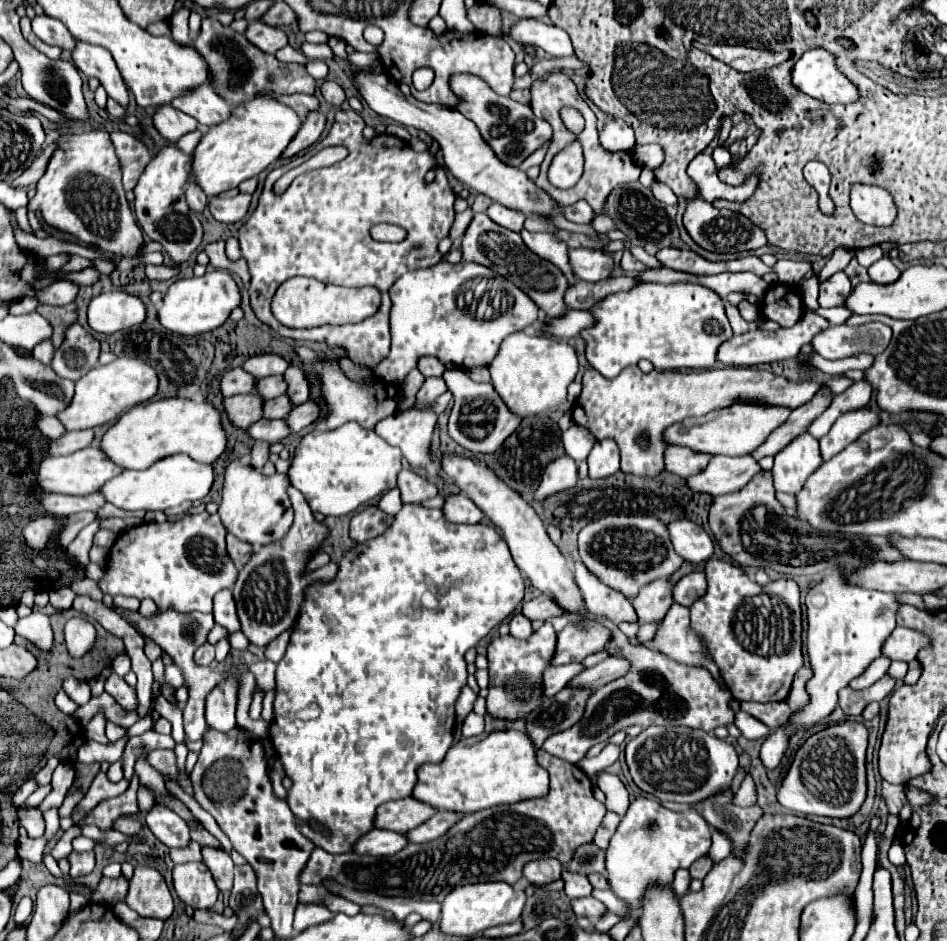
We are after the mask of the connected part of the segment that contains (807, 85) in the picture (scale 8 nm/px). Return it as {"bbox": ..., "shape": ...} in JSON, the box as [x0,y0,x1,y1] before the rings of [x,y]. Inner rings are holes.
{"bbox":[793,49,859,103],"shape":[[[809,49],[793,67],[793,83],[807,95],[825,103],[853,103],[859,99],[857,85],[835,65],[835,55],[827,49]]]}

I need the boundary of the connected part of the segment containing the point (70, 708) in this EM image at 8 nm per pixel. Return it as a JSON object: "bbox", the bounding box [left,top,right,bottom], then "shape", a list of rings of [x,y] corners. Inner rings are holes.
{"bbox":[55,689,77,715],"shape":[[[63,689],[57,693],[55,703],[57,703],[57,707],[59,707],[63,713],[67,713],[67,715],[71,715],[71,713],[77,709],[77,705],[75,705],[67,695],[65,695],[65,691],[63,691]]]}

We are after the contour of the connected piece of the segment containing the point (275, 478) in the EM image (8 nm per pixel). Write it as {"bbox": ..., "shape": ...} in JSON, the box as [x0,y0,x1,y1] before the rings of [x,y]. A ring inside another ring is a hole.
{"bbox":[219,459,293,547],"shape":[[[233,459],[225,469],[223,499],[219,505],[219,517],[227,531],[255,547],[281,541],[293,523],[293,509],[287,497],[289,485],[289,475],[263,475],[261,469],[245,465],[241,459]]]}

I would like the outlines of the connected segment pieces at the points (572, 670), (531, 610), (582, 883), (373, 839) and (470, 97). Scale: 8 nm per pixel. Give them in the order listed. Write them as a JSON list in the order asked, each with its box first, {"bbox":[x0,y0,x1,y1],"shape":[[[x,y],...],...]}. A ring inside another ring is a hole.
[{"bbox":[543,663,585,697],"shape":[[[571,663],[571,665],[563,665],[563,667],[549,667],[543,673],[543,693],[545,693],[545,697],[559,693],[583,669],[585,667],[581,663]]]},{"bbox":[521,595,565,621],"shape":[[[539,595],[527,603],[523,603],[521,607],[521,613],[527,615],[531,621],[547,621],[551,617],[559,617],[559,615],[565,615],[565,611],[555,603],[555,599],[551,599],[551,595]]]},{"bbox":[561,869,591,899],"shape":[[[563,869],[563,875],[561,879],[565,881],[565,893],[569,899],[577,899],[577,897],[587,897],[591,895],[591,883],[587,881],[585,875],[579,875],[579,873],[571,873],[567,869]]]},{"bbox":[355,829,407,857],"shape":[[[373,829],[367,835],[363,835],[357,845],[355,853],[361,855],[375,855],[375,857],[385,857],[385,855],[395,855],[407,845],[407,835],[397,833],[397,831],[387,831],[387,829]]]},{"bbox":[451,75,551,167],"shape":[[[453,75],[451,77],[451,89],[463,99],[461,105],[457,105],[457,109],[471,121],[477,123],[483,139],[491,145],[491,149],[495,151],[495,155],[511,165],[511,167],[519,167],[533,151],[537,151],[541,145],[545,145],[547,141],[551,141],[551,125],[539,117],[535,117],[535,113],[531,111],[529,105],[517,103],[511,97],[501,97],[497,93],[493,93],[489,89],[489,85],[485,81],[481,81],[475,75]]]}]

